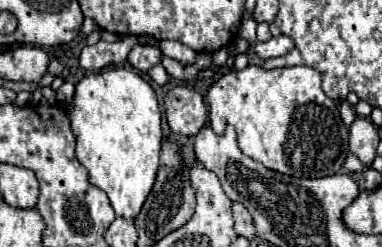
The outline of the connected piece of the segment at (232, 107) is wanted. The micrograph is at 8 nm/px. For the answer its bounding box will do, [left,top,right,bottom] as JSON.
[207,65,349,177]

